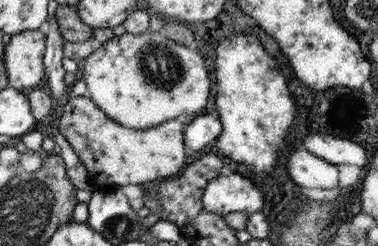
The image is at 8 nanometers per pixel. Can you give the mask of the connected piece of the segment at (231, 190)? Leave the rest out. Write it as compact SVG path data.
M231 173L211 179L200 197L202 208L210 213L254 213L262 207L262 193L248 179Z

